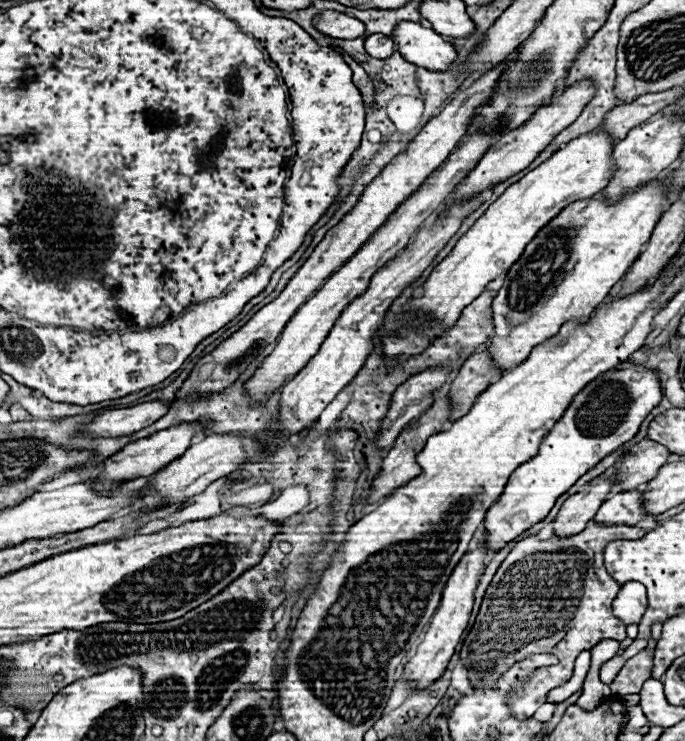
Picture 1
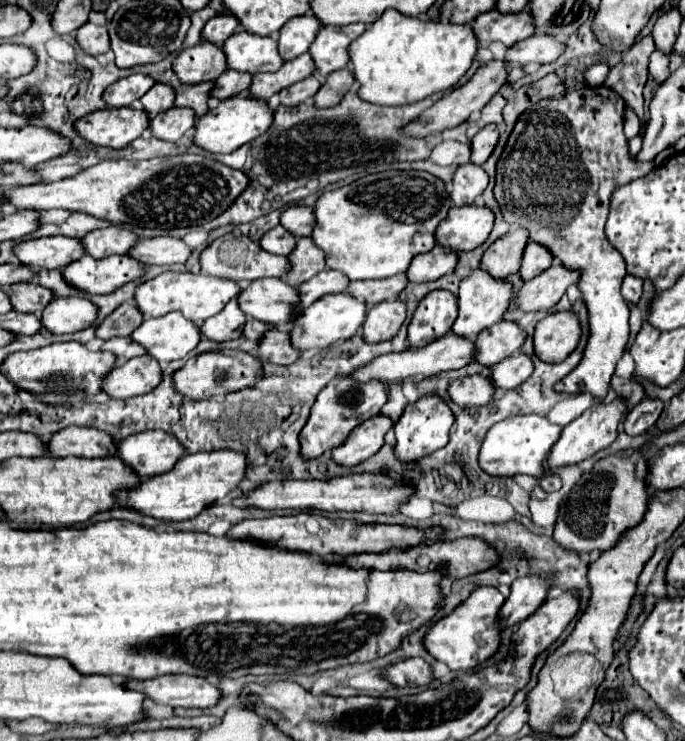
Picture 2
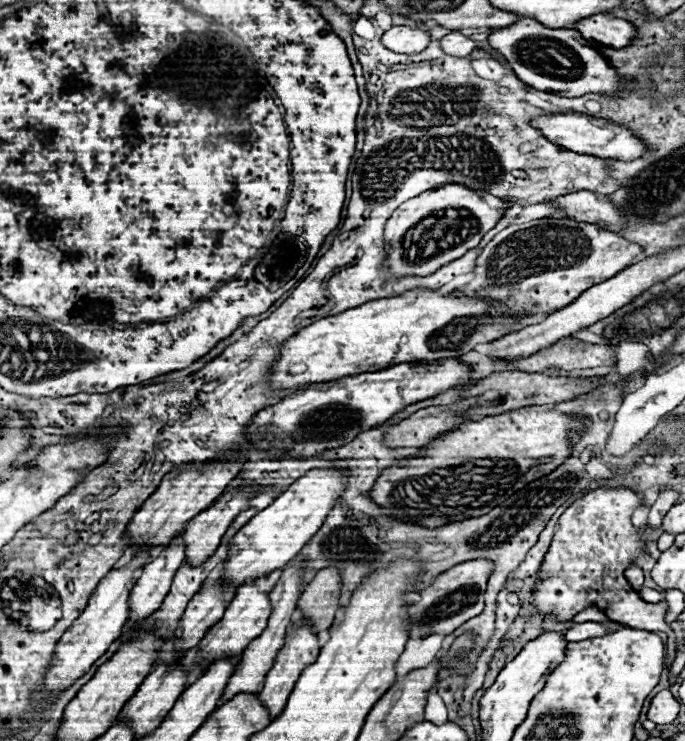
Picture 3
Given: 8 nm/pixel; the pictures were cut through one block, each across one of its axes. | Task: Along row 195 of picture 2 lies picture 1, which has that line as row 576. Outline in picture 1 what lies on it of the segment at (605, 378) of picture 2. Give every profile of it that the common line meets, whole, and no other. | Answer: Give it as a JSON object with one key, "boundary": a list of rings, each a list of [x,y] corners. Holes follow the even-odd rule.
{"boundary":[[[590,522],[584,532],[574,536],[554,536],[550,540],[528,536],[516,542],[490,582],[482,608],[460,652],[470,684],[476,688],[492,688],[498,678],[530,654],[554,654],[558,664],[536,668],[528,684],[520,682],[508,694],[512,716],[530,718],[546,702],[552,688],[570,680],[574,660],[582,650],[590,650],[602,638],[624,640],[626,624],[612,614],[612,600],[622,584],[602,566],[602,550],[614,538],[640,538],[646,532],[646,528],[636,526],[600,526]]]}

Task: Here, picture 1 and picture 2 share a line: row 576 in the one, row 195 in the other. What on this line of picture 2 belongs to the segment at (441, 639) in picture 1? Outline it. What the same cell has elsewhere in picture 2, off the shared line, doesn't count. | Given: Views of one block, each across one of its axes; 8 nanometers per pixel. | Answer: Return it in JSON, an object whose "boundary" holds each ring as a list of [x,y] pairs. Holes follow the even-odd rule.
{"boundary":[[[462,164],[454,174],[450,200],[454,202],[454,206],[472,204],[474,198],[480,196],[486,186],[488,186],[488,174],[480,166]]]}

